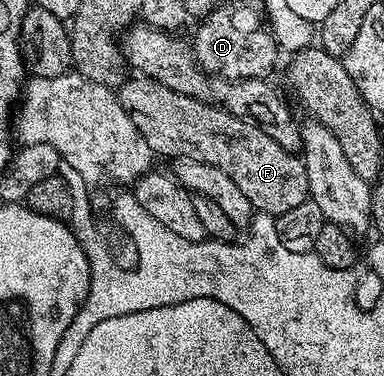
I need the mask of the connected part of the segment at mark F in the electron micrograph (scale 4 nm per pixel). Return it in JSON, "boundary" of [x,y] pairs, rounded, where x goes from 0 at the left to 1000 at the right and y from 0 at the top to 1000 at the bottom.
{"boundary":[[[344,202],[307,231],[307,258],[318,287],[328,287],[328,309],[349,319],[349,340],[370,351],[370,372],[391,383],[398,412],[417,410],[435,426],[461,420],[492,420],[495,426],[526,426],[536,436],[557,436],[557,447],[578,447],[620,503],[651,532],[659,561],[680,569],[724,572],[734,564],[755,564],[755,553],[805,535],[802,481],[797,479],[797,447],[792,423],[779,407],[734,394],[682,340],[609,309],[565,282],[526,277],[526,266],[505,266],[495,255],[474,255],[474,245],[453,245],[453,234],[432,234],[432,223],[411,223],[398,207]]]}

